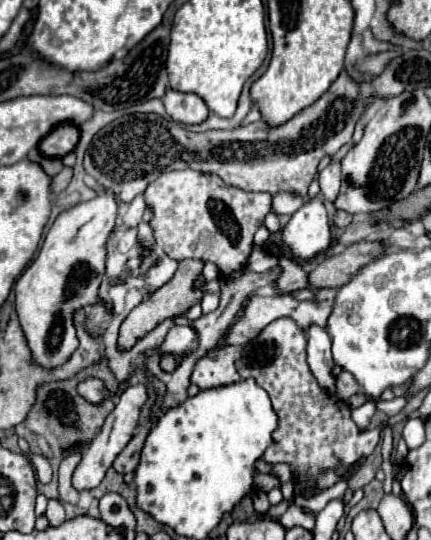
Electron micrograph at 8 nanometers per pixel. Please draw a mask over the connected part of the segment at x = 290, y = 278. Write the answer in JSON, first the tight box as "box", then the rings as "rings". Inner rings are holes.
{"box":[274,257,308,295],"rings":[[[280,257],[280,265],[282,265],[284,273],[274,283],[276,295],[284,295],[284,293],[292,293],[292,291],[298,291],[298,289],[308,287],[308,273],[294,259]]]}

